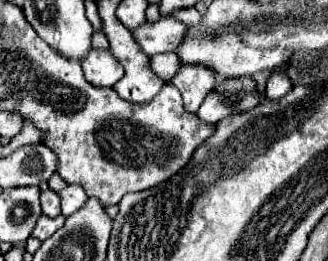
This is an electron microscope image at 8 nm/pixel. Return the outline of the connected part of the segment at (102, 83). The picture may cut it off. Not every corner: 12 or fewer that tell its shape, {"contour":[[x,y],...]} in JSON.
{"contour":[[92,50],[82,70],[98,88],[124,76],[110,50]]}

